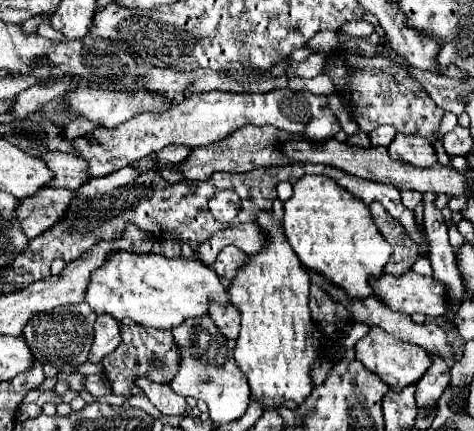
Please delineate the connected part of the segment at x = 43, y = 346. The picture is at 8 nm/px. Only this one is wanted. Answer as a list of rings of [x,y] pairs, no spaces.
[[[88,303],[78,305],[64,305],[56,311],[48,311],[48,315],[36,315],[36,319],[28,321],[24,329],[24,341],[30,347],[34,359],[42,365],[54,365],[62,369],[64,365],[80,365],[88,359],[92,339],[94,339],[94,319],[96,313],[90,309]]]

